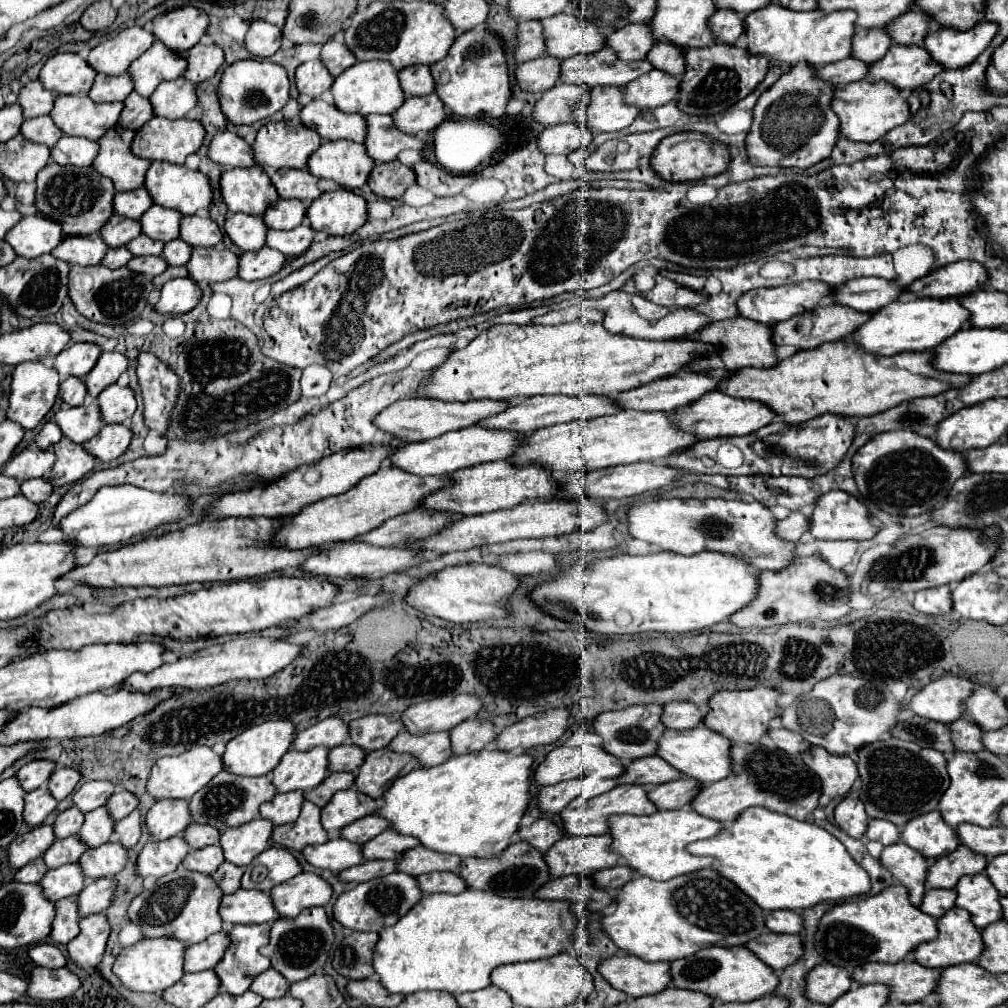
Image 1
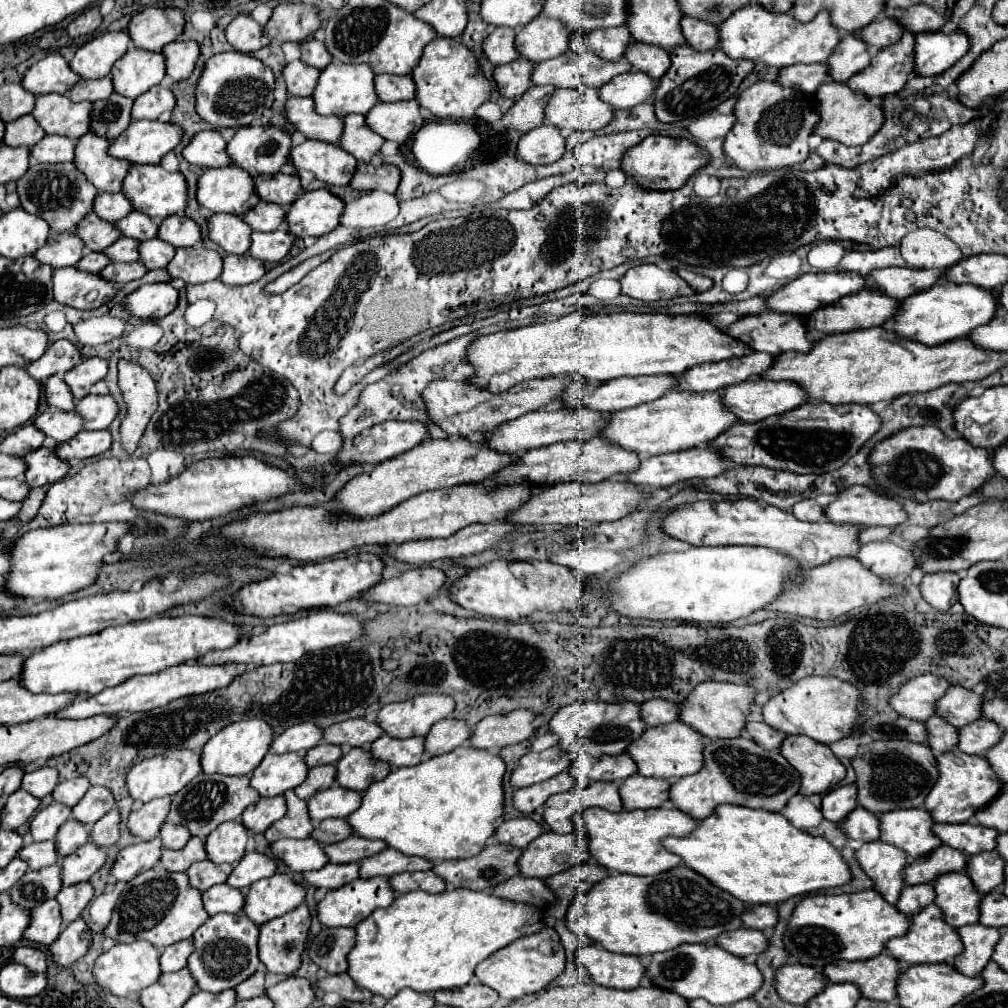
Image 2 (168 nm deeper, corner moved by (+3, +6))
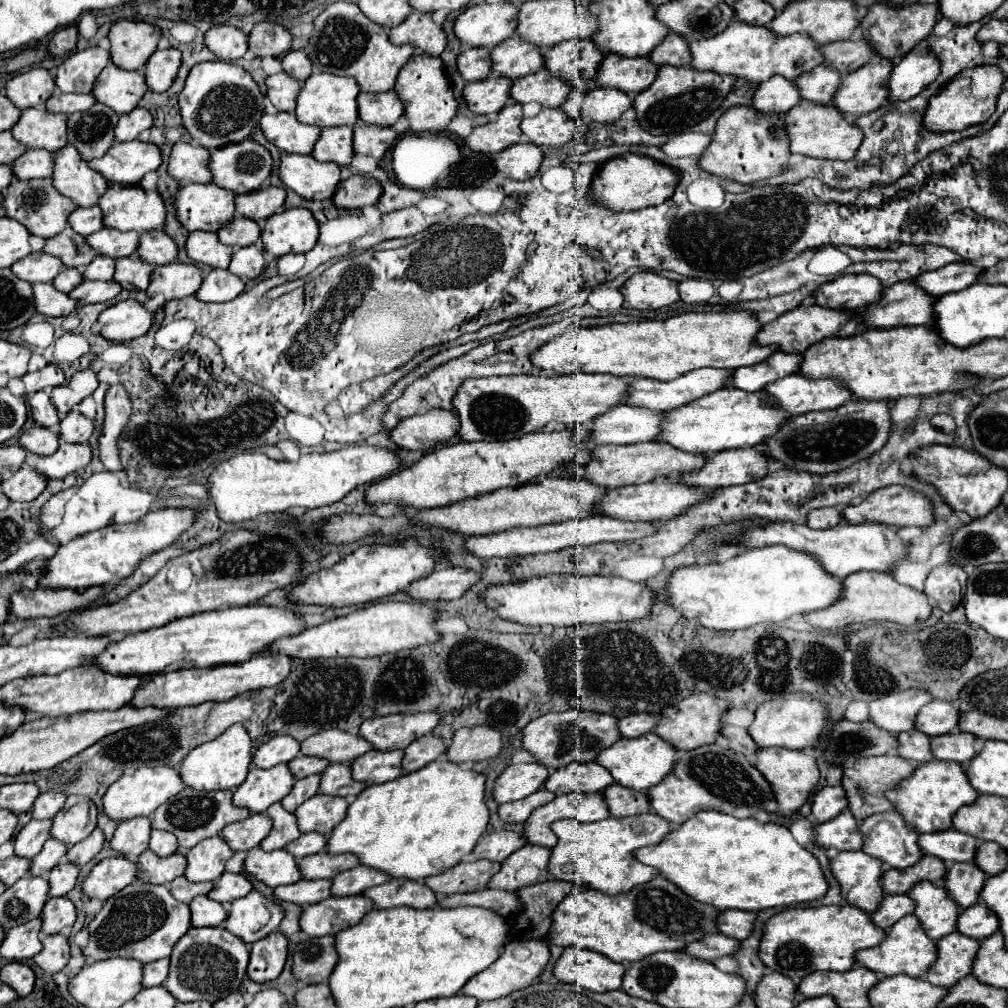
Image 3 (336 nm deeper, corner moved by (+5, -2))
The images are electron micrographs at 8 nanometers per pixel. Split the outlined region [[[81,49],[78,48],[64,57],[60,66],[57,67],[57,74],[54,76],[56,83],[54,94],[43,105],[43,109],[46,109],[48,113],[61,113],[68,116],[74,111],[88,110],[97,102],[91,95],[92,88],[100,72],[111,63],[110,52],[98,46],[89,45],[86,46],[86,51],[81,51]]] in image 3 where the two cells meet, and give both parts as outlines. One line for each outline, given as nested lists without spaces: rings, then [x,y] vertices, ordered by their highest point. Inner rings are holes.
[[[86,46],[86,51],[81,51],[82,48],[78,48],[75,52],[67,55],[62,59],[60,66],[57,67],[57,74],[54,76],[56,88],[61,93],[75,93],[75,94],[88,94],[92,92],[92,88],[95,85],[96,79],[100,72],[104,70],[106,65],[110,62],[109,50],[102,49],[98,46]]]
[[[55,88],[54,94],[44,102],[43,109],[48,113],[61,113],[63,115],[71,115],[74,111],[88,110],[92,108],[97,101],[88,94],[67,94],[61,93],[58,88]]]

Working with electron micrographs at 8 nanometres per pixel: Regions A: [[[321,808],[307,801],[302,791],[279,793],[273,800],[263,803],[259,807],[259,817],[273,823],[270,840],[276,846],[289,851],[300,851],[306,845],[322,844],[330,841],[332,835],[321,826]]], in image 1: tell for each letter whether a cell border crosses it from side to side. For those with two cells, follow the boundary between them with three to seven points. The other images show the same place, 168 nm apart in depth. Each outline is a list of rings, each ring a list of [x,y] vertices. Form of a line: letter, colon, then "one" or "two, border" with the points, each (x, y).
A: two, border (306, 800), (300, 806), (299, 813), (295, 819), (274, 826)

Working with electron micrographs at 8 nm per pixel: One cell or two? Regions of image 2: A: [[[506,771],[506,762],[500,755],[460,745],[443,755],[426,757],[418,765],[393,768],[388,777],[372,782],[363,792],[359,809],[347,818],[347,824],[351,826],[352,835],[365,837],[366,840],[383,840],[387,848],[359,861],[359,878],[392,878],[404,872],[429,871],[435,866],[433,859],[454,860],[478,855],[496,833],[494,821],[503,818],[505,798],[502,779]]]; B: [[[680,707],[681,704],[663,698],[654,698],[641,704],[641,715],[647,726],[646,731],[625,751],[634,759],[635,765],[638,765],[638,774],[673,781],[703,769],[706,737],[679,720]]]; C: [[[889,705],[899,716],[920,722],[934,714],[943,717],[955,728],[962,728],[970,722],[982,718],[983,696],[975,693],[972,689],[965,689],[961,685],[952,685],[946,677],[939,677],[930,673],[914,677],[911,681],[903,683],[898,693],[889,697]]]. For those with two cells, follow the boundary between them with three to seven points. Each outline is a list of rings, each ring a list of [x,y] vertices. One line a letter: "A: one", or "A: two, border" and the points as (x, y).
A: two, border (387, 848), (392, 847), (405, 855), (416, 855), (431, 860)
B: two, border (678, 720), (671, 720), (647, 728)
C: two, border (952, 685), (935, 702), (935, 713)

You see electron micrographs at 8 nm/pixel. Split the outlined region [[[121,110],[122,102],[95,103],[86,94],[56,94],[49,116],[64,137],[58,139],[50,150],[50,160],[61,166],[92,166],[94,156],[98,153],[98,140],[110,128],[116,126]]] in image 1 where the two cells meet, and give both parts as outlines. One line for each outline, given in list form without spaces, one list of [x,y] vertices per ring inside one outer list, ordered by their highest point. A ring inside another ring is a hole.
[[[86,94],[58,95],[54,99],[53,109],[49,116],[62,134],[72,137],[81,137],[98,142],[101,136],[110,128],[116,126],[118,115],[122,110],[122,102],[95,103]]]
[[[64,135],[50,150],[50,160],[61,166],[88,167],[97,153],[98,142]]]

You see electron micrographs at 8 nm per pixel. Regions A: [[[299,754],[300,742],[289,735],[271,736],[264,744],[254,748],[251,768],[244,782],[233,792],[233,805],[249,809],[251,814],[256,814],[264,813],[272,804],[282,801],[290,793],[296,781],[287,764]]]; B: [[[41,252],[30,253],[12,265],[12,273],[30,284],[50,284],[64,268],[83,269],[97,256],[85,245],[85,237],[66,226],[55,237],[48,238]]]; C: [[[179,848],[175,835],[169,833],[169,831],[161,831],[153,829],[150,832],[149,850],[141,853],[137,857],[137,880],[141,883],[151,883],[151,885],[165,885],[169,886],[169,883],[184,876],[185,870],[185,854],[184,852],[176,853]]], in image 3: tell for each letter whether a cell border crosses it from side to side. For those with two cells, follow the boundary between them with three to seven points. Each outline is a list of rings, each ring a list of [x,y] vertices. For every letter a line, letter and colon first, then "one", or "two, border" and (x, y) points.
A: two, border (286, 764), (279, 762), (267, 768), (251, 766)
B: two, border (40, 252), (56, 256), (64, 267)
C: two, border (148, 850), (152, 850), (160, 856), (167, 856), (175, 852)

